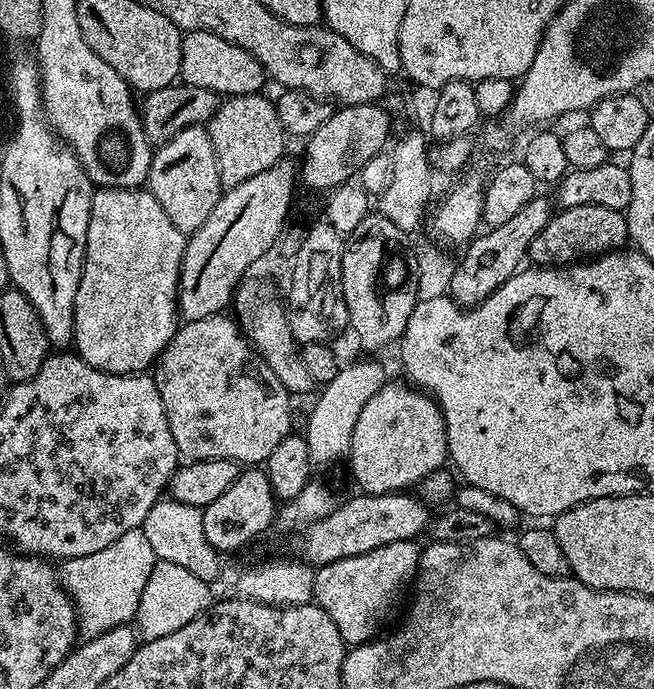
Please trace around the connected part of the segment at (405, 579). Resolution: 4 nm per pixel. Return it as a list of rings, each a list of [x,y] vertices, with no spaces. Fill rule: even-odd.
[[[416,540],[390,542],[390,546],[378,546],[378,550],[354,554],[354,558],[319,565],[318,578],[313,582],[314,600],[334,618],[334,626],[338,626],[345,645],[367,644],[381,631],[379,628],[399,602],[400,595],[407,593],[416,579],[422,551],[418,545]]]

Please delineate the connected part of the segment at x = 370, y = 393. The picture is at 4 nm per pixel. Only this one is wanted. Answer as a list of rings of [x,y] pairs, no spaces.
[[[356,360],[353,364],[345,363],[338,374],[328,384],[319,389],[320,397],[316,400],[316,405],[312,408],[312,413],[308,416],[308,429],[302,432],[308,442],[308,452],[312,456],[313,465],[332,464],[335,460],[343,461],[348,455],[352,439],[354,438],[354,426],[358,422],[358,414],[362,414],[362,409],[366,407],[366,402],[382,390],[382,386],[389,383],[388,372],[376,360]]]

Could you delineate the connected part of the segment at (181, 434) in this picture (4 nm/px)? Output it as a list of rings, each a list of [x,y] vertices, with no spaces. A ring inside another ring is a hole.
[[[221,314],[181,323],[154,365],[154,379],[181,457],[189,461],[235,460],[241,466],[260,466],[274,454],[278,442],[293,431],[290,394],[249,344],[241,325],[229,316]]]

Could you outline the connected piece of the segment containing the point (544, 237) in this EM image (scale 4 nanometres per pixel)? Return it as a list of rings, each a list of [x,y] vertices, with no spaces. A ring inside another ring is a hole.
[[[600,205],[561,207],[546,222],[538,238],[530,242],[527,259],[541,268],[562,268],[606,256],[623,249],[628,243],[628,218],[623,211]]]

